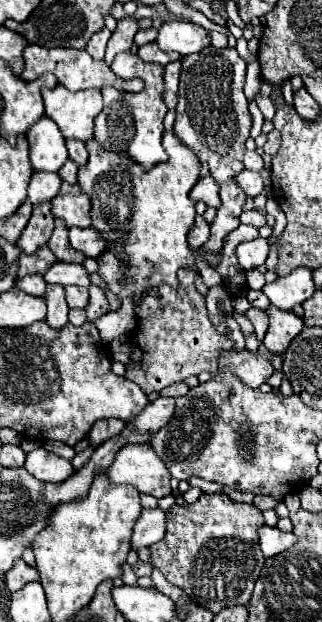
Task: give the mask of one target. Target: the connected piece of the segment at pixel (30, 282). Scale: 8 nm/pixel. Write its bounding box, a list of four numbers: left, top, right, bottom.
[16,274,46,296]

